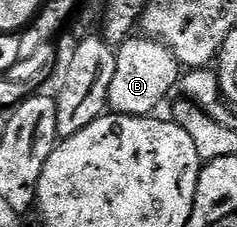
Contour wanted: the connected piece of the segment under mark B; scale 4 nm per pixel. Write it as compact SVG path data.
M132 37L118 44L115 52L117 69L109 84L108 108L116 115L150 116L154 107L163 103L163 98L179 86L181 68L174 53L165 44L146 37Z

